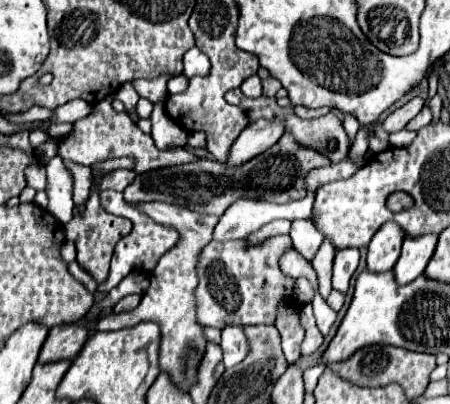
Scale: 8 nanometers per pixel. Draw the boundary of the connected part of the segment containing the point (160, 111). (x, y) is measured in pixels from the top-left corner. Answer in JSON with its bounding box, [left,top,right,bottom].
[150,96,186,148]

